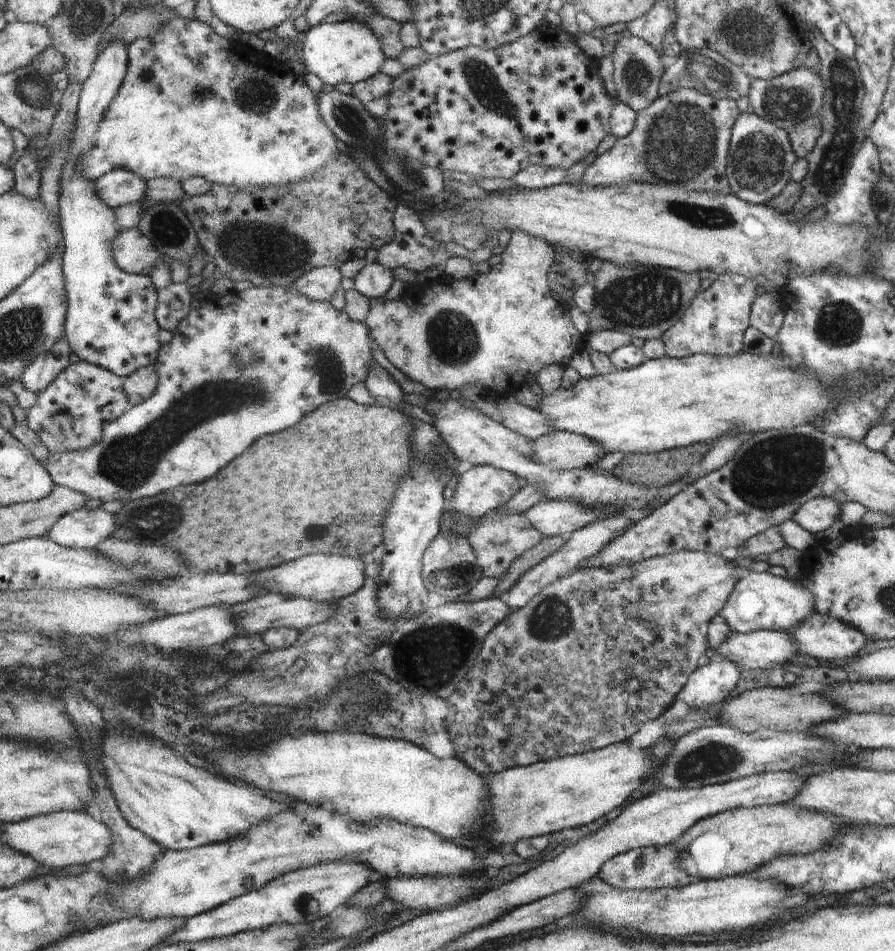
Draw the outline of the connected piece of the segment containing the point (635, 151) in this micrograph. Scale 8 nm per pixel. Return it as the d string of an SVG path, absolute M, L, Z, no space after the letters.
M679 88L674 92L659 95L650 106L637 112L632 132L625 137L619 137L608 152L598 155L581 180L576 183L605 187L637 182L652 184L666 182L681 184L690 191L712 191L723 195L732 193L726 178L726 166L730 150L730 130L736 118L738 106L732 99L718 99L710 94L702 94L695 88Z

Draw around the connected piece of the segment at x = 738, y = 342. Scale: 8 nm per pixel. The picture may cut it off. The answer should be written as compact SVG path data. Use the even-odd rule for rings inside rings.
M734 273L713 277L710 287L700 290L682 318L661 336L666 356L681 359L697 353L717 357L740 354L744 331L750 327L750 306L755 298L756 282L752 282L750 277Z

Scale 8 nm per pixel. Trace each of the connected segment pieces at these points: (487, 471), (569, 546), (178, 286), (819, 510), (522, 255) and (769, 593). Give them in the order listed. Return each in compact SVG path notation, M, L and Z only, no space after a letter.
M473 465L466 472L458 476L454 484L454 496L447 505L452 506L452 512L458 516L468 517L472 520L480 519L498 506L506 504L520 490L518 477L511 472L496 468L492 465Z
M618 512L618 514L612 516L598 518L593 523L574 531L571 539L565 542L555 553L552 553L548 558L542 559L530 570L520 575L518 582L504 596L506 604L509 605L510 610L526 606L530 599L544 587L547 587L557 578L578 570L580 562L584 562L584 560L598 554L600 550L609 545L630 526L632 526L630 520L623 516L622 512Z
M187 282L172 283L165 289L159 289L160 303L157 317L161 327L172 333L179 329L180 323L188 318L192 310L195 295L190 292Z
M816 497L807 500L793 519L804 530L813 534L826 530L836 518L840 519L840 501L835 501L830 497Z
M522 231L511 234L508 246L500 250L499 263L491 265L484 273L465 279L446 276L442 285L433 286L423 301L410 296L396 300L380 298L371 300L365 324L370 334L384 351L386 358L410 380L422 383L430 390L448 388L456 395L467 384L480 383L492 393L514 394L528 376L536 376L545 366L568 366L572 355L584 349L582 336L570 320L570 309L564 300L554 300L548 284L548 271L554 262L556 248L544 239Z
M747 570L737 582L736 590L729 596L728 602L722 607L721 615L731 630L737 633L757 630L790 632L794 627L800 626L812 612L814 612L813 592L799 580L793 582L786 577L774 576L768 571L755 572Z

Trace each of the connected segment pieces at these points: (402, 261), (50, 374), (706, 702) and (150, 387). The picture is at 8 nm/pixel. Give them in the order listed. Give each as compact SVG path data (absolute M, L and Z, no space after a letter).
M400 204L397 208L396 217L400 224L397 238L392 239L388 244L377 250L376 262L382 266L390 270L404 266L404 268L411 268L416 273L421 274L432 267L443 267L450 257L467 258L471 262L472 252L467 248L456 243L443 243L442 246L438 246L436 242L432 242L430 238L427 238L427 230L414 209Z
M66 336L50 352L39 355L26 369L22 378L24 387L36 394L44 392L73 363L74 353Z
M705 661L702 668L697 668L684 690L676 700L685 702L689 708L703 708L712 704L721 704L734 690L740 680L740 666L733 661Z
M150 363L127 377L125 389L129 393L129 399L135 405L139 405L155 395L160 386L160 381L159 366Z

